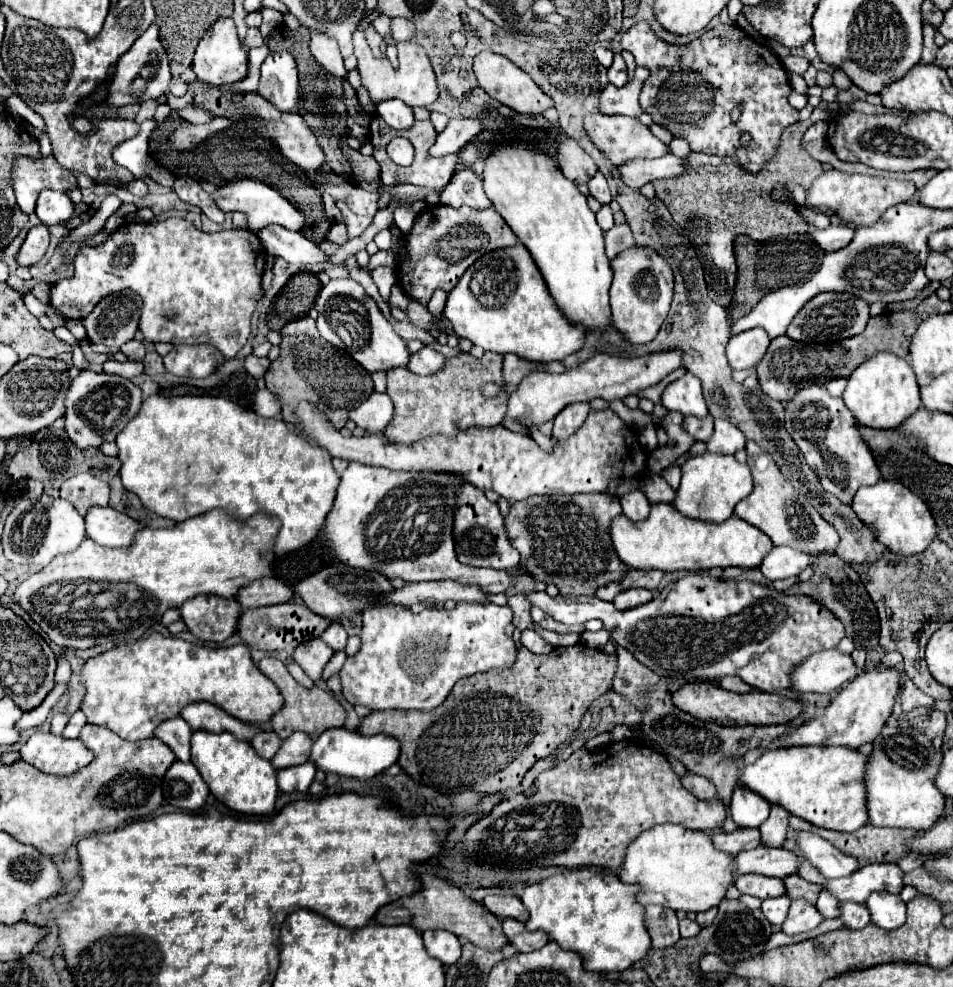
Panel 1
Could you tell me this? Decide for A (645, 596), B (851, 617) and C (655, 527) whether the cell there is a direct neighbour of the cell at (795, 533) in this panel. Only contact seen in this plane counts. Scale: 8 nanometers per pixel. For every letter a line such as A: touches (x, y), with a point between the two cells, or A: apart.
A: apart
B: touches (823, 551)
C: touches (755, 527)

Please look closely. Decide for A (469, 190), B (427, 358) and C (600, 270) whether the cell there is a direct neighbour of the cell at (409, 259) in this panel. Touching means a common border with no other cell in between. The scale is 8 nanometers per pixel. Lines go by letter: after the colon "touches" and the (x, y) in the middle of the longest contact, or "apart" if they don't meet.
A: touches (469, 206)
B: apart
C: touches (506, 222)

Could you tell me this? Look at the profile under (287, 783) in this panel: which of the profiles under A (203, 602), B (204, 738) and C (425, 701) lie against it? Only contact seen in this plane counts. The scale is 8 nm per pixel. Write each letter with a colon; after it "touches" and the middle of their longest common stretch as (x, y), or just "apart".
A: apart
B: touches (277, 781)
C: apart

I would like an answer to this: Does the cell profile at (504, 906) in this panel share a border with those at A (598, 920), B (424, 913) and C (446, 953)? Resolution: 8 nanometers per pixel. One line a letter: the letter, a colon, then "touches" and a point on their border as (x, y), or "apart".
A: touches (526, 908)
B: touches (491, 911)
C: apart

